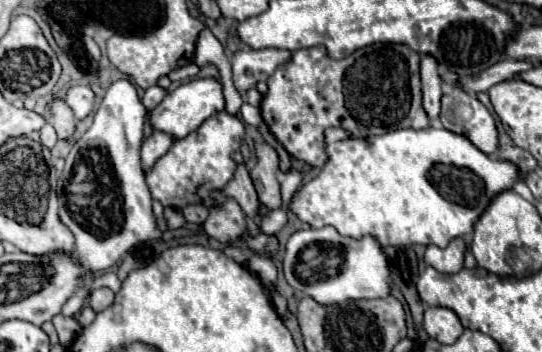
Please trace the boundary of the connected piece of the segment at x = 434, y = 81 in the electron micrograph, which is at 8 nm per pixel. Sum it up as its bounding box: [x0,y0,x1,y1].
[421,56,441,120]

